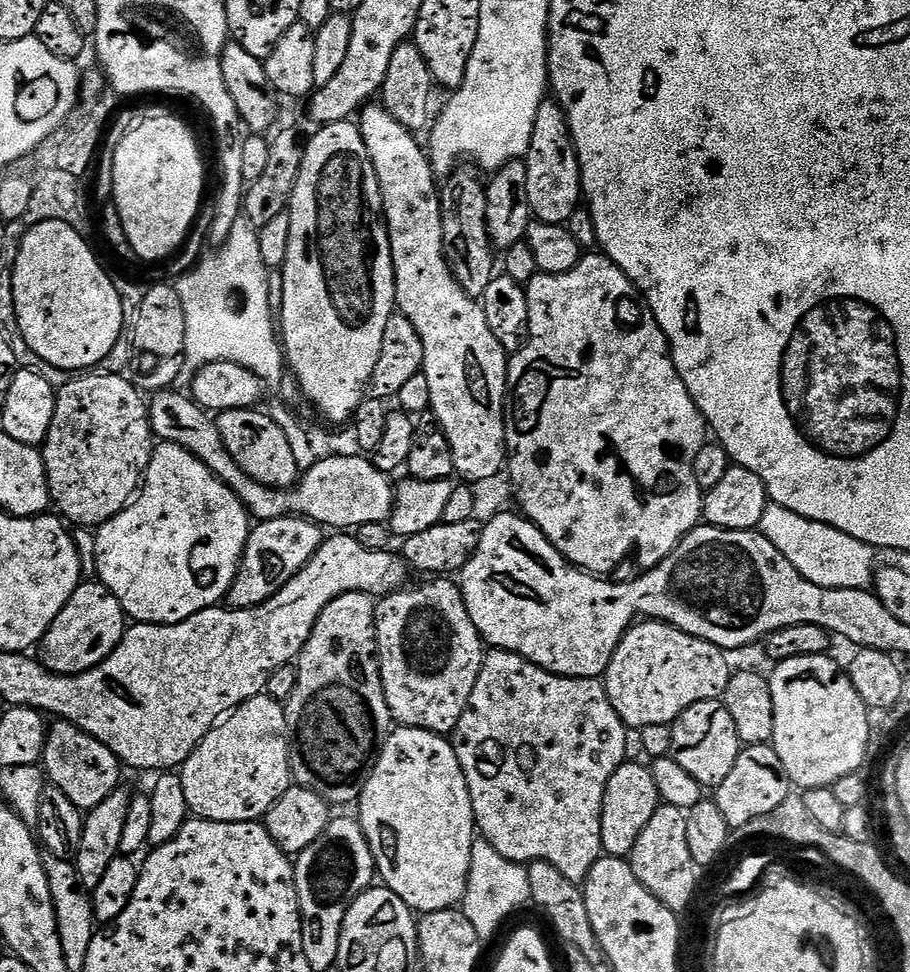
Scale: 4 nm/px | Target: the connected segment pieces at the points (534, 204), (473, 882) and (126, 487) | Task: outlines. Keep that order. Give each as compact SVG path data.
M545 99L540 105L532 146L526 157L528 165L528 193L533 217L542 224L569 223L568 219L582 204L582 185L580 182L580 159L576 153L576 144L572 140L572 131L568 117L555 99Z
M477 839L472 848L472 861L468 875L468 889L462 901L462 911L465 918L478 930L481 941L488 939L519 910L529 903L532 891L528 881L528 870L523 864L515 864L512 860L502 858L494 846L486 839Z
M84 374L76 380L73 384L68 384L65 388L59 389L56 398L56 417L52 423L52 429L48 431L48 438L42 448L42 455L44 457L44 465L48 471L48 489L52 491L52 504L58 509L59 515L65 521L76 524L94 524L94 526L101 526L107 523L108 520L113 520L124 508L127 508L132 503L134 497L137 495L138 489L142 484L142 477L144 471L148 466L148 459L152 457L152 450L154 447L154 437L152 434L152 425L148 422L148 404L145 397L142 395L141 389L137 388L132 383L131 379L120 376L92 376L96 374Z

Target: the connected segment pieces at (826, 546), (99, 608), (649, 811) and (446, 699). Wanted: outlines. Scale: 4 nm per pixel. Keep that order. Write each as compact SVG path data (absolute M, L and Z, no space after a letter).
M769 503L768 509L762 514L759 531L770 542L774 542L782 554L786 554L790 566L794 566L802 578L818 586L865 590L873 587L877 549L866 542L858 542L858 538L850 538L850 534L834 526L794 514L794 510L786 510L786 506L781 504Z
M81 583L72 600L58 614L42 641L44 667L60 676L77 676L97 668L124 641L126 617L124 608L105 584Z
M625 762L616 769L616 773L610 778L610 782L604 791L604 813L602 814L602 840L604 852L610 856L631 857L632 851L640 841L640 836L646 830L646 826L654 818L656 809L662 801L658 794L658 786L654 786L654 778L647 767L640 764Z
M432 578L421 588L391 592L376 606L376 642L380 677L393 721L405 728L421 728L441 734L455 733L458 722L468 709L474 686L484 666L486 645L466 608L459 583L448 578Z

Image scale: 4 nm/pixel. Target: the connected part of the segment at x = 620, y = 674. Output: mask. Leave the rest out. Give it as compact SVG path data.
M645 619L633 624L620 639L602 683L621 722L629 729L672 725L694 702L723 697L734 675L734 668L724 656L727 656L725 649L694 638L673 624Z

